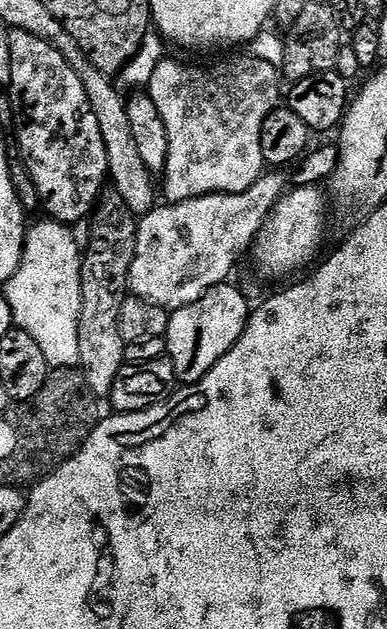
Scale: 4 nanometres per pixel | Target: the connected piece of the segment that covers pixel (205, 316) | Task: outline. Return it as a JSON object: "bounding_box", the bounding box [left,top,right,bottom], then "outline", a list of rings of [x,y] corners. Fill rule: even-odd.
{"bounding_box":[165,282,249,385],"outline":[[[228,282],[211,288],[197,302],[184,308],[176,308],[170,313],[168,330],[165,335],[167,341],[166,355],[173,362],[175,379],[180,385],[195,384],[227,351],[241,338],[247,329],[249,307],[247,300]]]}

